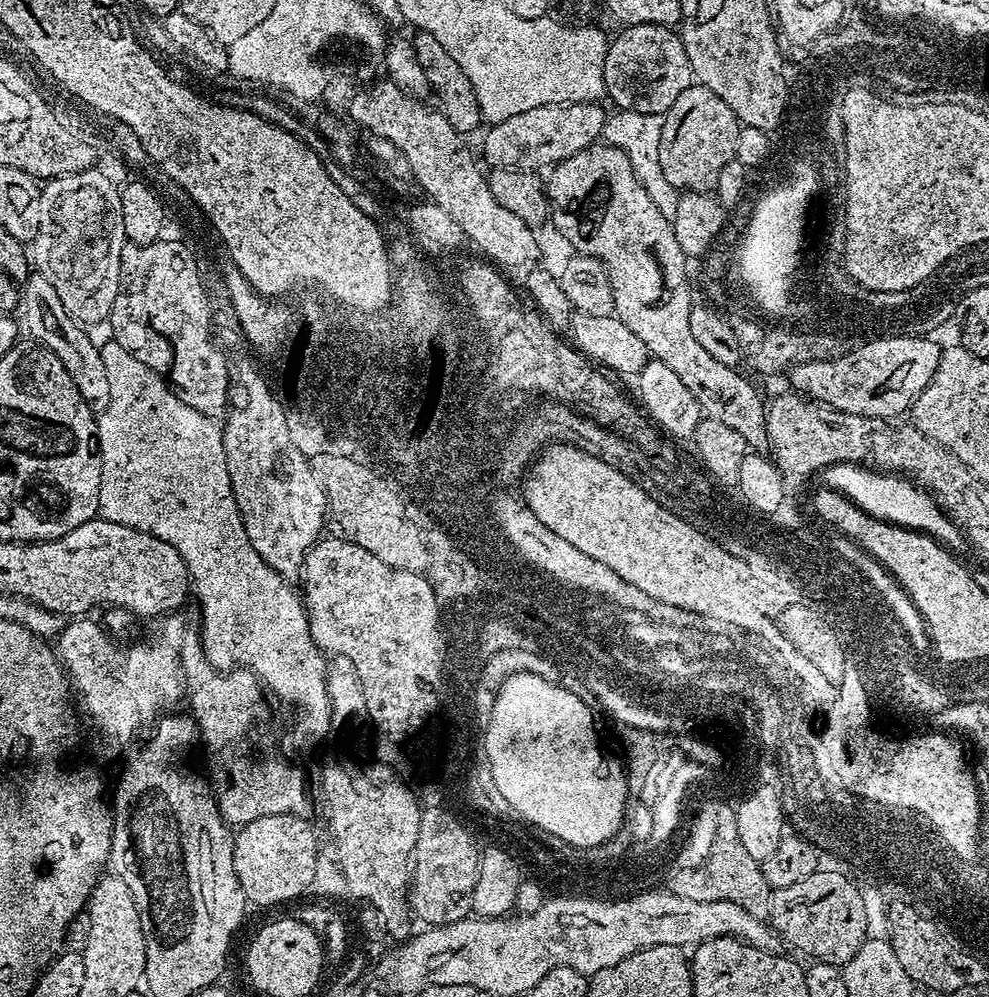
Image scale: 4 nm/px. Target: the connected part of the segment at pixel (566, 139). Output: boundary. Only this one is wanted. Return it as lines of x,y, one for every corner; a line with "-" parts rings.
589,102
534,106
534,110
525,110
522,114
514,114
514,118
506,118
501,124
491,125
484,136
484,152
488,155
489,165
535,173
539,173
540,168
551,169
603,137
606,113
602,105

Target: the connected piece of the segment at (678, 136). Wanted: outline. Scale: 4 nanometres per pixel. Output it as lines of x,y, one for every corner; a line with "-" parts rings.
693,82
675,99
663,115
661,141
658,142
659,175
672,188
684,192
711,193
722,166
736,159
738,134
742,127
734,110
705,84

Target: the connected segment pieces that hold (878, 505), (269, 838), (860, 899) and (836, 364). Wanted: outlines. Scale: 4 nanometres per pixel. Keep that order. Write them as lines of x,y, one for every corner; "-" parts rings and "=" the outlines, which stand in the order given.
855,463
832,464
818,472
816,478
823,487
843,493
872,517
915,532
922,532
937,543
951,544
950,542
961,541
962,537
957,527
924,489
918,488
912,481
905,480
899,475
873,469
862,470
860,467
862,466
=
270,814
254,818
254,822
243,825
232,841
232,861
238,882
244,891
245,901
252,904
284,904
300,896
316,880
316,832
303,816
=
819,868
814,874
796,882
793,886
777,888
773,891
768,903
767,919
772,929
783,935
785,943
790,947
816,960
831,960
835,965
843,966
854,956
864,944
868,936
866,922
866,906
863,891
846,875
836,870
=
927,335
868,338
857,343
851,351
837,356
835,360
803,360
800,364
793,364
790,369
793,384
791,387
809,400
819,400
846,414
888,422
891,421
888,420
891,416
900,416
903,412
905,415
911,409
912,403
922,394
922,390
938,370
942,348
932,340
934,339

